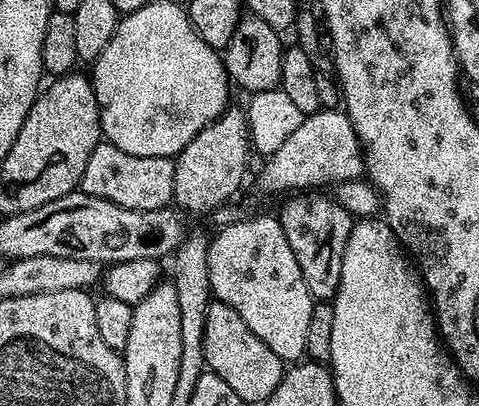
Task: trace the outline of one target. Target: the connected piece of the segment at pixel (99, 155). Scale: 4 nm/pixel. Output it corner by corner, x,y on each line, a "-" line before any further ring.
101,141
91,152
87,168
81,177
80,189
91,196
111,200
123,208
136,210
164,210
173,202
176,161
159,156
131,156
123,148
115,148
110,142

